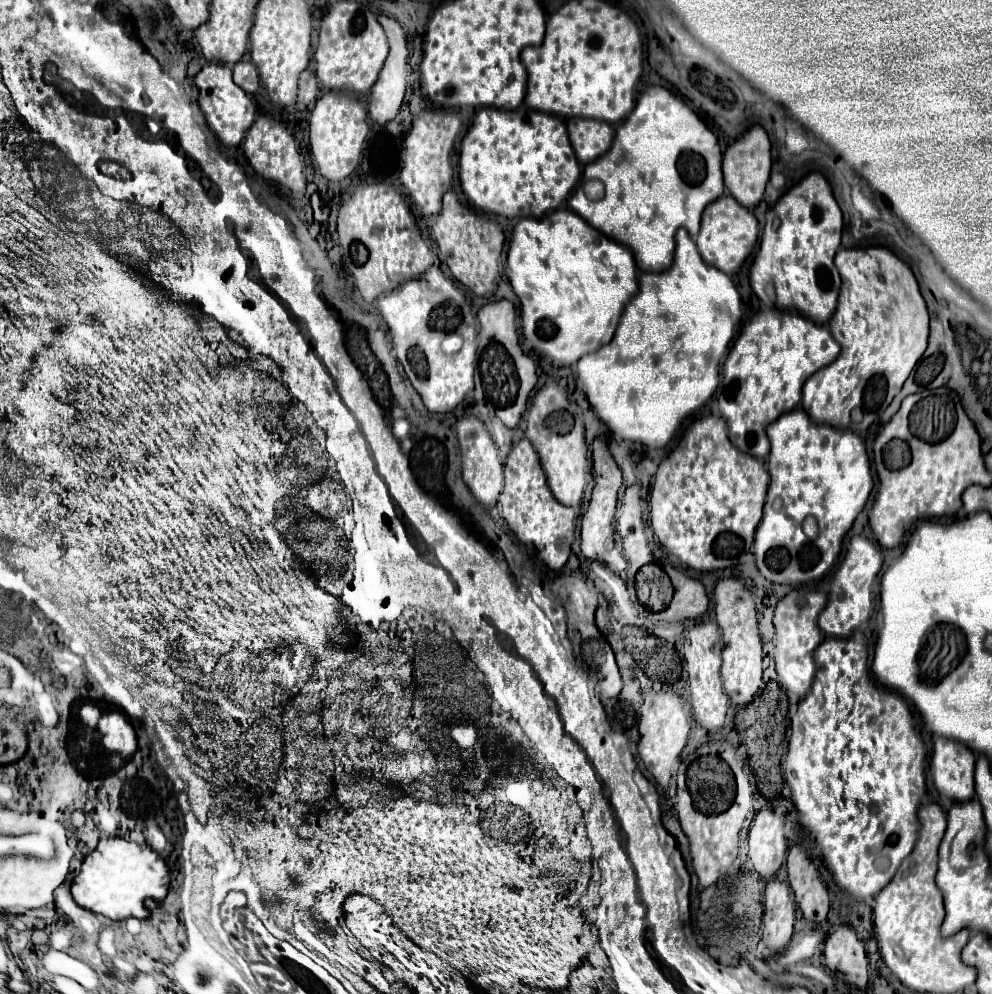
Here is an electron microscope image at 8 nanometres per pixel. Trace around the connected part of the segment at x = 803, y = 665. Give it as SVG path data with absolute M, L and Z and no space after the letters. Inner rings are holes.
M794 589L788 595L784 595L776 605L774 615L774 627L776 627L776 673L778 683L782 689L796 697L804 697L812 685L816 665L814 665L814 649L822 643L824 633L816 625L816 617L820 615L820 609L826 605L826 595L822 591L808 591L808 589Z

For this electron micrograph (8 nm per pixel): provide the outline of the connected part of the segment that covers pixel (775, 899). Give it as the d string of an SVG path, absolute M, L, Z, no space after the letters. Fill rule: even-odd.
M772 879L764 891L762 939L772 951L782 951L792 937L796 907L786 881Z

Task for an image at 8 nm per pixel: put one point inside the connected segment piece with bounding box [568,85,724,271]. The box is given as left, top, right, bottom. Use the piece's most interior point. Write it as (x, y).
(664, 166)

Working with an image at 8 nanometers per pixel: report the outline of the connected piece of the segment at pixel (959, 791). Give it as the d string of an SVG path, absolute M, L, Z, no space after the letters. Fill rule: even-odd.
M936 737L932 751L932 779L940 793L956 801L974 797L974 763L976 755L960 741Z

